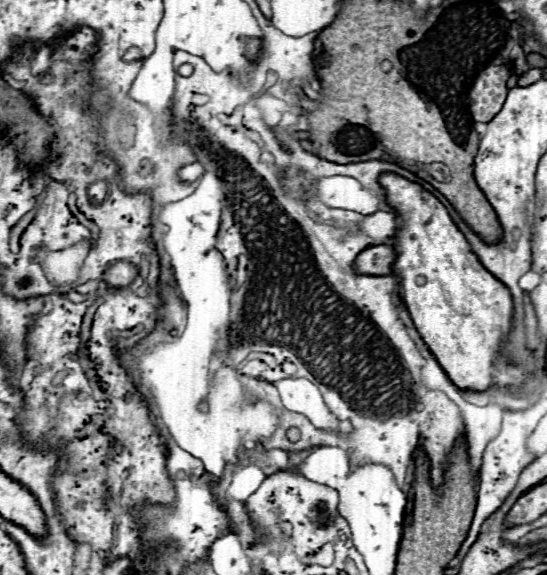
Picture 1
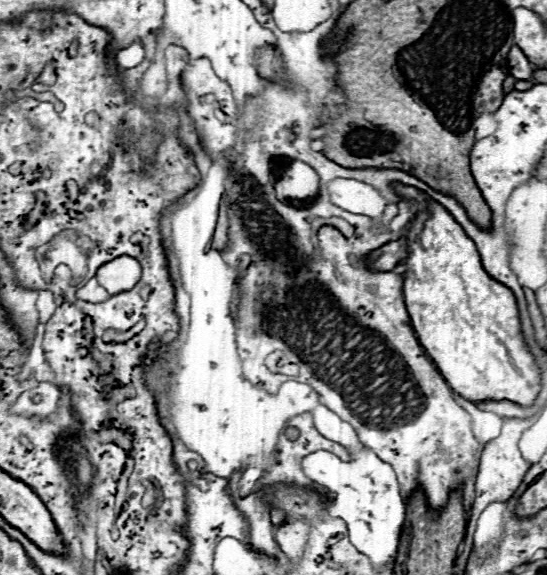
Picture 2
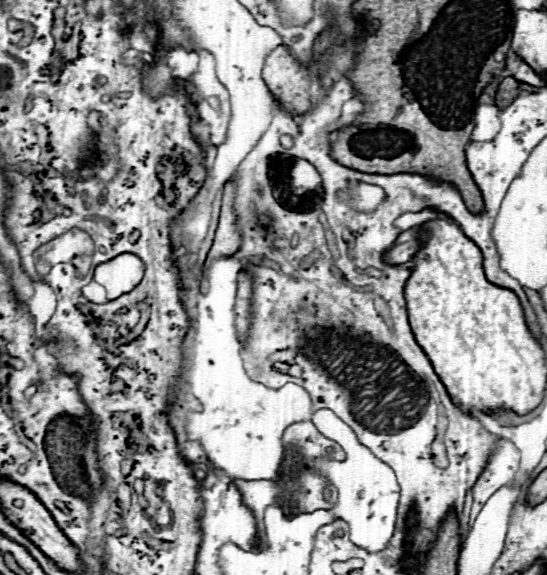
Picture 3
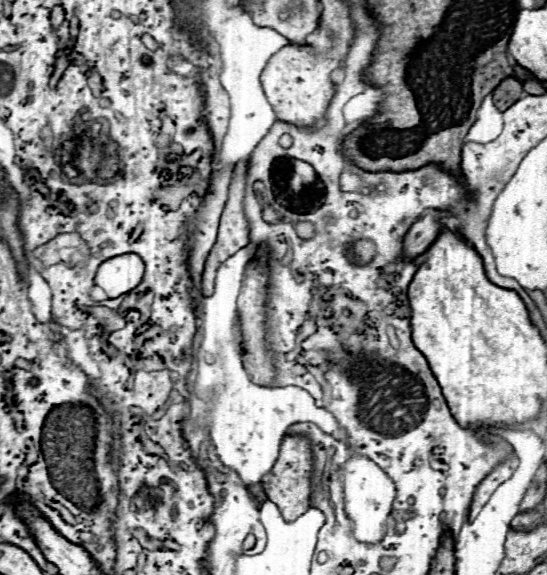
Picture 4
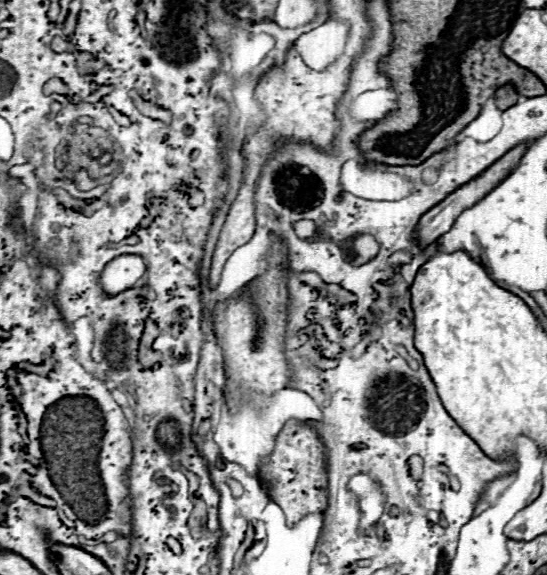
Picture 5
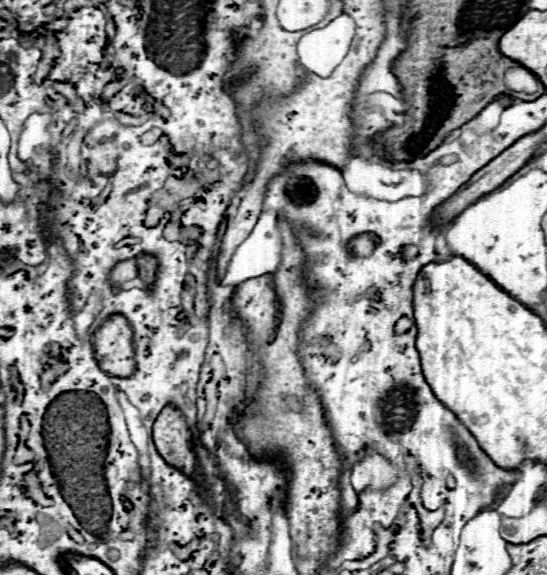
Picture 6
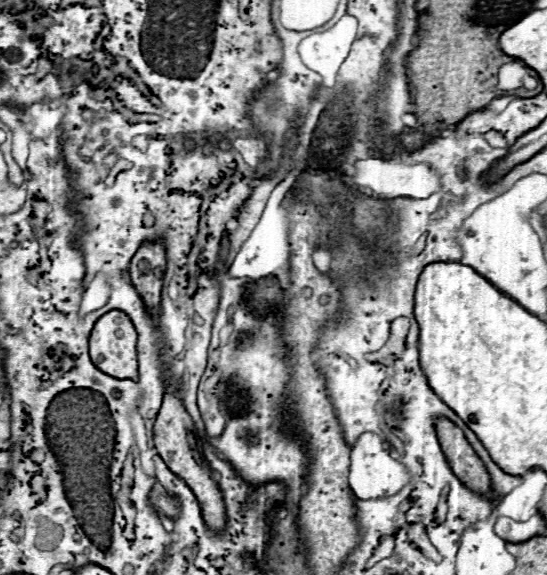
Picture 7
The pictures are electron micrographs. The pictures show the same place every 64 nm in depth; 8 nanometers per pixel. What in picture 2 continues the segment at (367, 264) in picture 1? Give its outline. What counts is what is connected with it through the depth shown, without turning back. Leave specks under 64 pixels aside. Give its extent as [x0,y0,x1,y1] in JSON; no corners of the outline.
[366,238,406,270]

